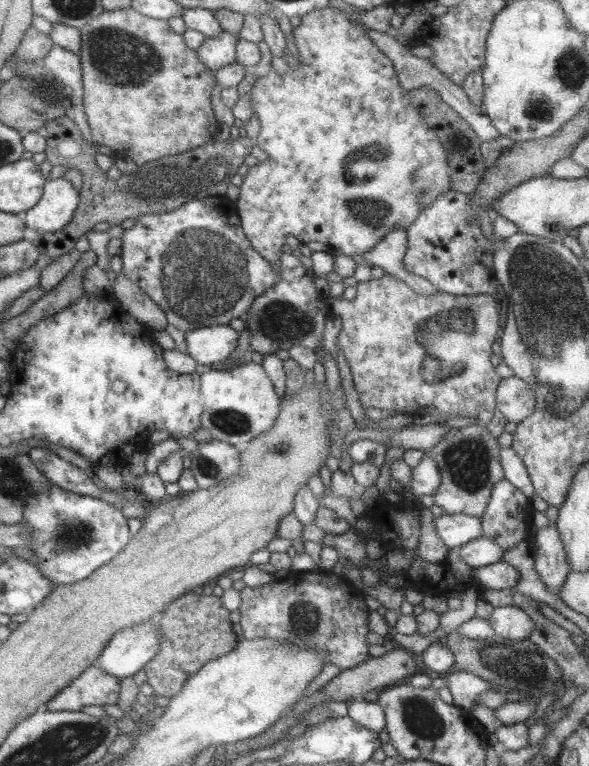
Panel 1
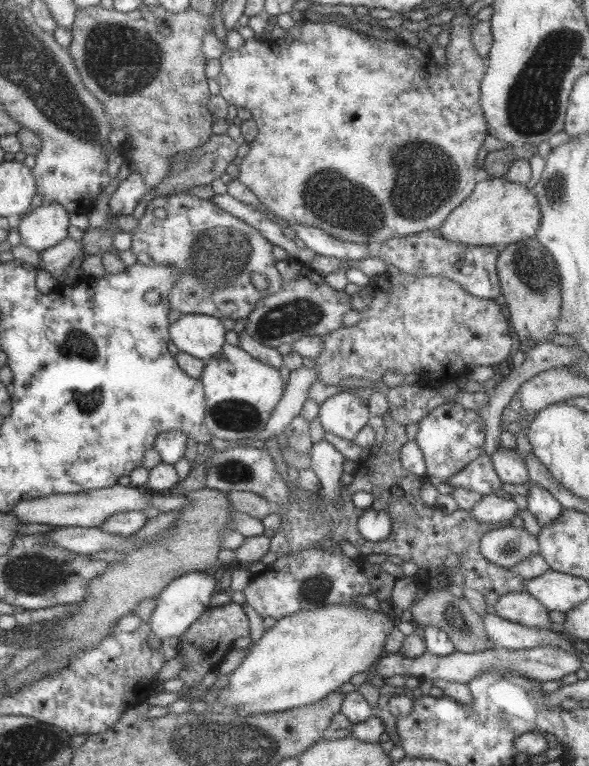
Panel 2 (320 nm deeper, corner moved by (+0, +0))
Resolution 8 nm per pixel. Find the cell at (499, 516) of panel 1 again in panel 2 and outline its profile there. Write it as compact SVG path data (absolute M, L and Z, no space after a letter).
M481 453L469 464L444 480L451 487L459 486L478 492L481 496L501 491L500 480L493 470L490 455Z

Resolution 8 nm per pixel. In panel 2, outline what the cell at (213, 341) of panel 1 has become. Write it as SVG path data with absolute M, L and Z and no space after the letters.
M181 314L168 326L169 341L178 352L201 360L215 356L224 346L225 328L218 318L206 314Z

